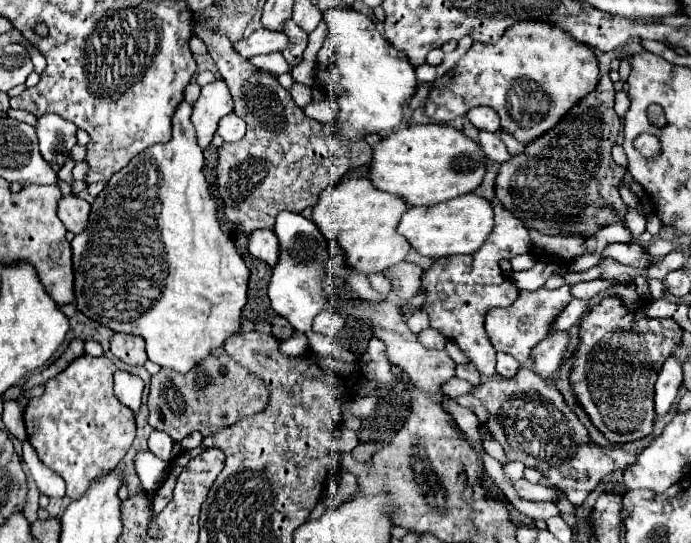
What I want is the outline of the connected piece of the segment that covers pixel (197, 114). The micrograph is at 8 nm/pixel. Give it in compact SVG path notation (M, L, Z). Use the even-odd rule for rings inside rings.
M222 78L202 86L200 98L194 104L192 122L198 132L198 144L206 148L212 142L212 136L218 128L218 120L232 112L232 96Z

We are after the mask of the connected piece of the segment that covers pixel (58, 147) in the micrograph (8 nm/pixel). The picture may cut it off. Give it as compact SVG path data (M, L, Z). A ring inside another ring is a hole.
M44 114L38 118L38 144L46 162L54 158L62 164L72 146L76 144L76 126L58 114Z

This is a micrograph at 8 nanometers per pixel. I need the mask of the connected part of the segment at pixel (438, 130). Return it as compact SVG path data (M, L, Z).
M448 124L406 126L374 146L368 178L376 188L402 196L410 206L432 206L474 192L486 174L488 156L462 130Z

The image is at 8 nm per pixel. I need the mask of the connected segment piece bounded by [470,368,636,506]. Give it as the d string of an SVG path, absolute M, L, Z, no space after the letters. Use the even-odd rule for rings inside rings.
M520 368L512 378L488 380L470 394L484 404L488 412L488 432L500 442L508 460L520 460L524 466L542 472L542 484L566 492L574 506L580 506L586 500L586 494L592 492L608 472L624 470L636 462L636 454L628 454L620 446L602 448L588 440L584 424L564 402L558 388L528 368Z

